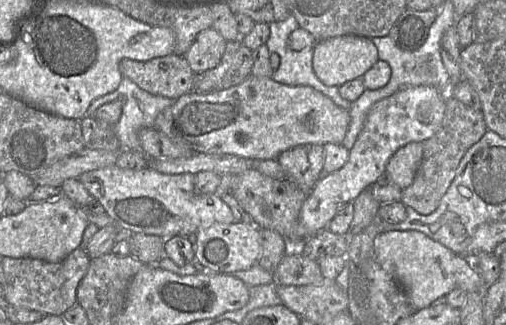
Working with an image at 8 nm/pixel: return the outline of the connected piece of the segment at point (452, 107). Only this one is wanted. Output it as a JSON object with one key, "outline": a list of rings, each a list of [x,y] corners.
{"outline":[[[452,97],[446,98],[445,116],[441,128],[423,143],[423,158],[413,183],[402,189],[401,201],[421,214],[436,210],[466,152],[488,131],[483,112],[474,110]]]}

